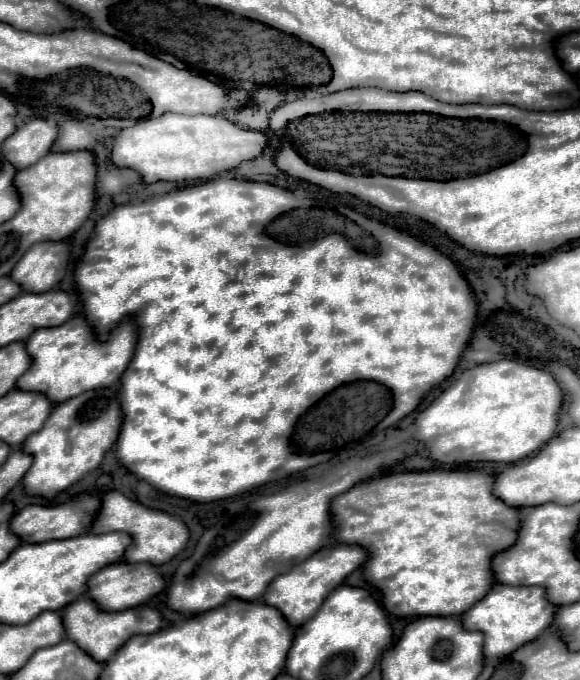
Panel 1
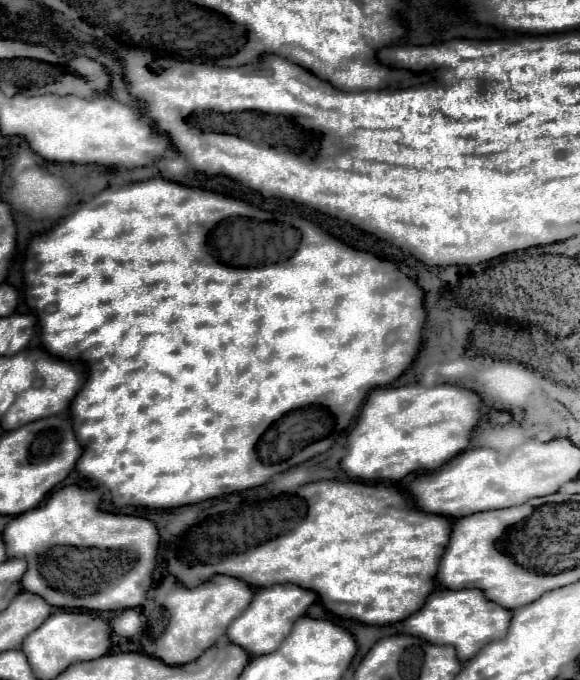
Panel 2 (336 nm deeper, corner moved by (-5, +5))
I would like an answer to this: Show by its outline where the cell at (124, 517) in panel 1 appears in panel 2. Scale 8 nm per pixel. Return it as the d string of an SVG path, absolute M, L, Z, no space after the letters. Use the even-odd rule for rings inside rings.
M66 486L52 492L34 510L16 516L2 532L8 560L22 558L28 562L24 576L20 578L20 590L44 598L54 608L88 610L88 612L116 612L136 608L142 604L146 590L152 582L158 550L158 530L146 518L108 514L98 508L100 494L94 490L82 490L78 486Z

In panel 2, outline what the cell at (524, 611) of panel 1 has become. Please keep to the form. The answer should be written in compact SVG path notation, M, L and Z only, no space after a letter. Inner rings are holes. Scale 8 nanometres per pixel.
M436 588L424 602L424 606L402 620L402 634L416 636L428 644L448 644L456 648L456 656L460 662L470 660L484 648L484 644L490 644L504 632L504 624L508 624L508 610L500 608L498 604L488 604L480 592L474 590L452 590Z

